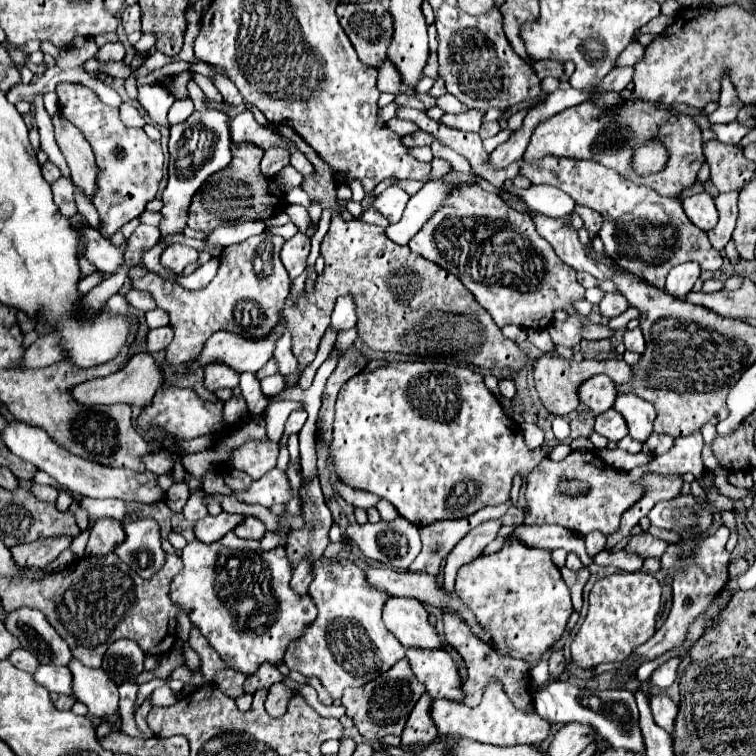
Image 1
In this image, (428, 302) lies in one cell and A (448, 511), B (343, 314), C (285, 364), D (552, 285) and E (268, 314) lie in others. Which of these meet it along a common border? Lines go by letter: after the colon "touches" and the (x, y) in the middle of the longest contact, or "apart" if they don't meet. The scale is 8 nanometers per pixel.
A: touches (461, 363)
B: touches (355, 304)
C: touches (291, 349)
D: touches (460, 283)
E: touches (282, 307)

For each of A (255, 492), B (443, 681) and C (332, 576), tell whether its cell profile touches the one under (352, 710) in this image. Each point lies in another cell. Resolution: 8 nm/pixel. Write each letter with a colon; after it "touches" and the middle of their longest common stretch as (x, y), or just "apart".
A: apart
B: touches (414, 674)
C: touches (371, 680)

